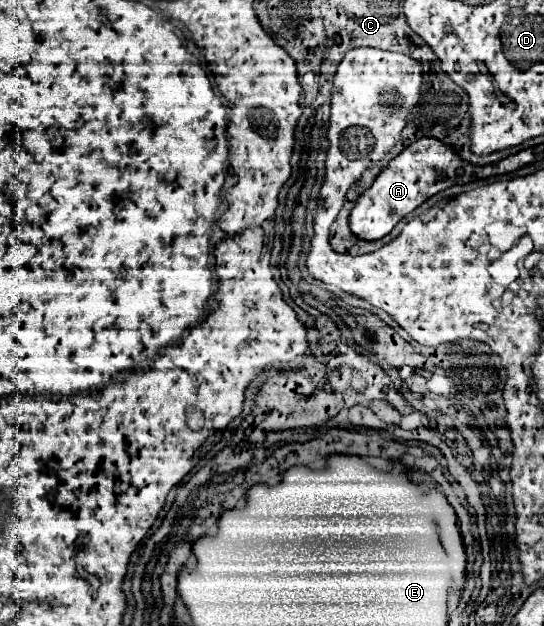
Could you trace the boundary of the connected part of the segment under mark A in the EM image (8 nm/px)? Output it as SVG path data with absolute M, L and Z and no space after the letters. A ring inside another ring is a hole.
M421 137L419 141L411 143L403 153L399 153L393 161L387 163L387 167L379 173L379 177L373 181L373 185L357 199L357 203L349 215L351 231L365 241L381 239L405 215L409 215L413 209L417 209L431 195L435 195L451 185L457 185L457 183L469 183L473 179L501 175L501 173L509 173L509 171L521 167L521 159L515 161L513 157L503 159L499 165L485 165L485 167L477 167L471 163L467 165L459 157L459 153L453 149L455 147L451 147L439 139L433 139L433 137Z

